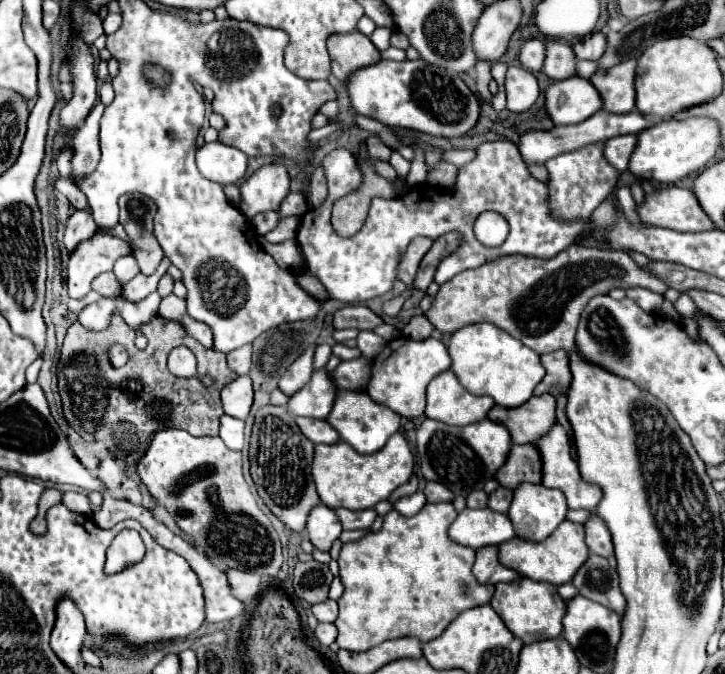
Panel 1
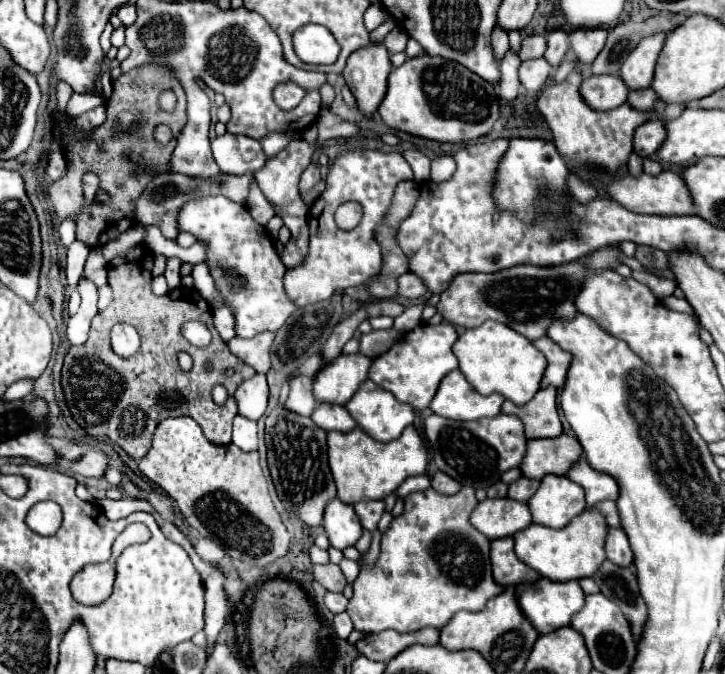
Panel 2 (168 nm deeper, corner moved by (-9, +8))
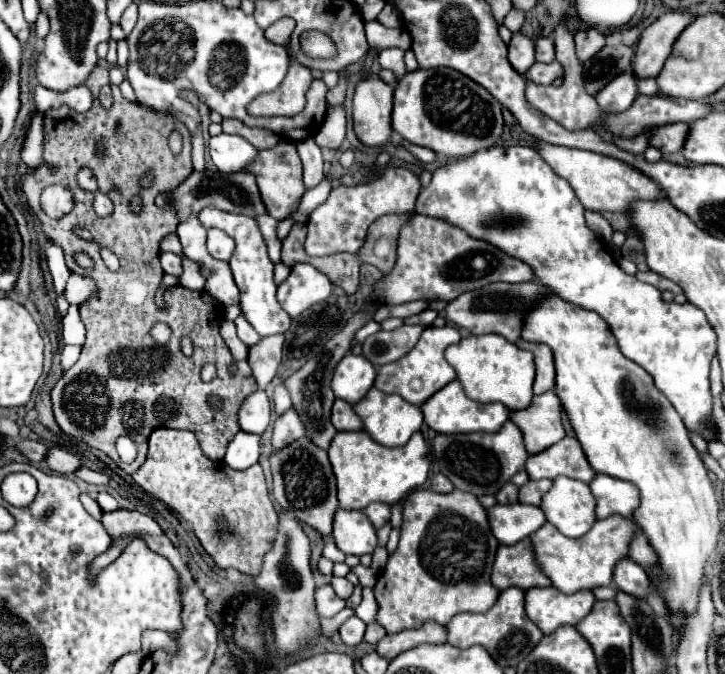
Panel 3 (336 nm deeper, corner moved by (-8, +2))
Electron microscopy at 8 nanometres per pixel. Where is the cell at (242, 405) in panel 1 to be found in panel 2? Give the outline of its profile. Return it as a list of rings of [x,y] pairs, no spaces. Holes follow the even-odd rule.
[[[256,373],[254,379],[244,381],[236,391],[236,401],[238,401],[240,415],[258,421],[266,413],[266,405],[268,405],[266,375]]]

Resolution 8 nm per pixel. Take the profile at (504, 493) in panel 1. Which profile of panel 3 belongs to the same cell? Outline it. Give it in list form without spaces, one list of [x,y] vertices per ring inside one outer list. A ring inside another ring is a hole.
[[[541,479],[541,481],[527,481],[521,489],[519,489],[519,501],[527,503],[527,505],[539,505],[541,497],[549,491],[551,481],[549,479]]]

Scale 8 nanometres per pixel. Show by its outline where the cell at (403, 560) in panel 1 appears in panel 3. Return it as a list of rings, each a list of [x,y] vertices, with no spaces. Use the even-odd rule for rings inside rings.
[[[415,489],[409,493],[409,497],[403,499],[403,525],[399,545],[389,555],[387,567],[373,587],[379,605],[375,617],[377,623],[387,633],[399,633],[405,629],[419,629],[425,621],[447,625],[449,619],[457,613],[487,613],[499,597],[499,589],[495,589],[489,581],[497,547],[499,543],[487,525],[487,513],[477,497],[473,497],[473,493],[455,489],[453,493],[443,495],[435,491]]]

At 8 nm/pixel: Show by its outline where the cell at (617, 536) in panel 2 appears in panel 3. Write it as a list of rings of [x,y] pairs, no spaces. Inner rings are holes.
[[[625,557],[621,561],[617,561],[615,571],[613,571],[613,583],[625,591],[631,593],[635,597],[645,597],[651,591],[651,583],[647,573],[643,571],[641,565],[637,565],[633,559]]]

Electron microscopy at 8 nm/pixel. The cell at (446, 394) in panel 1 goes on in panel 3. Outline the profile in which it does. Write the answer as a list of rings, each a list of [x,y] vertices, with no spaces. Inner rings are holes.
[[[453,379],[445,389],[439,389],[425,405],[421,405],[425,423],[437,433],[473,433],[473,431],[499,431],[509,419],[509,409],[499,403],[477,403],[463,391],[461,381]]]

